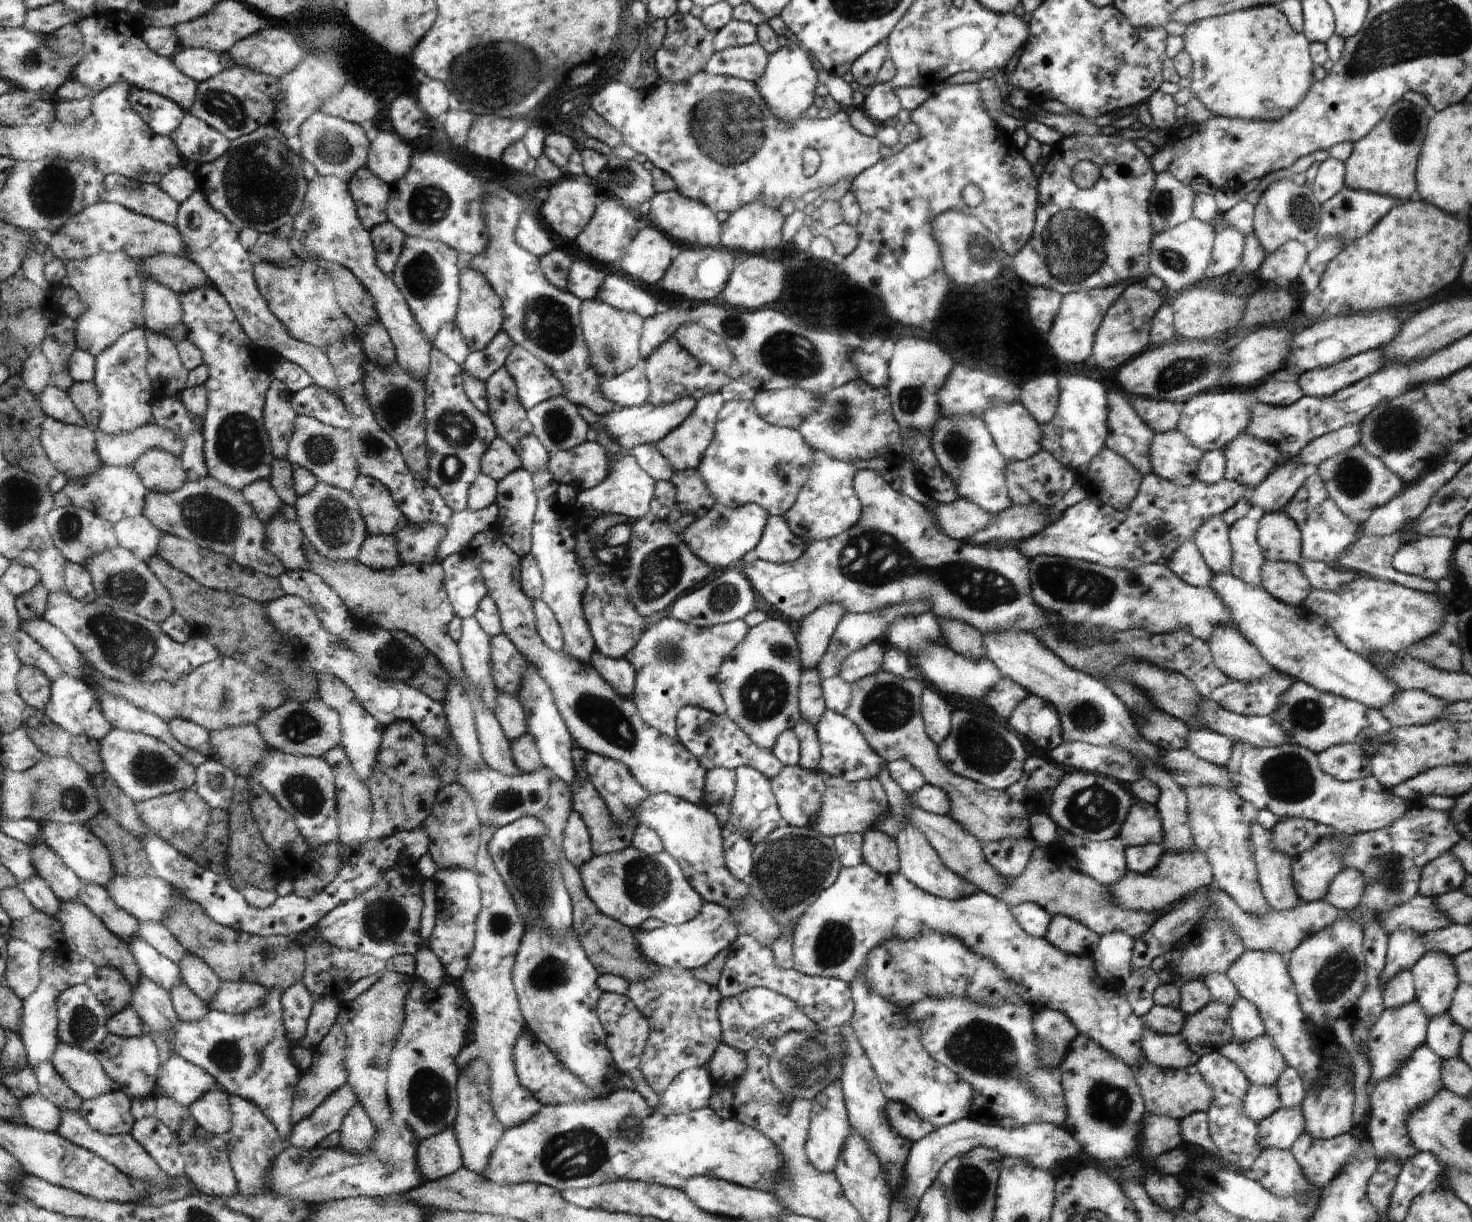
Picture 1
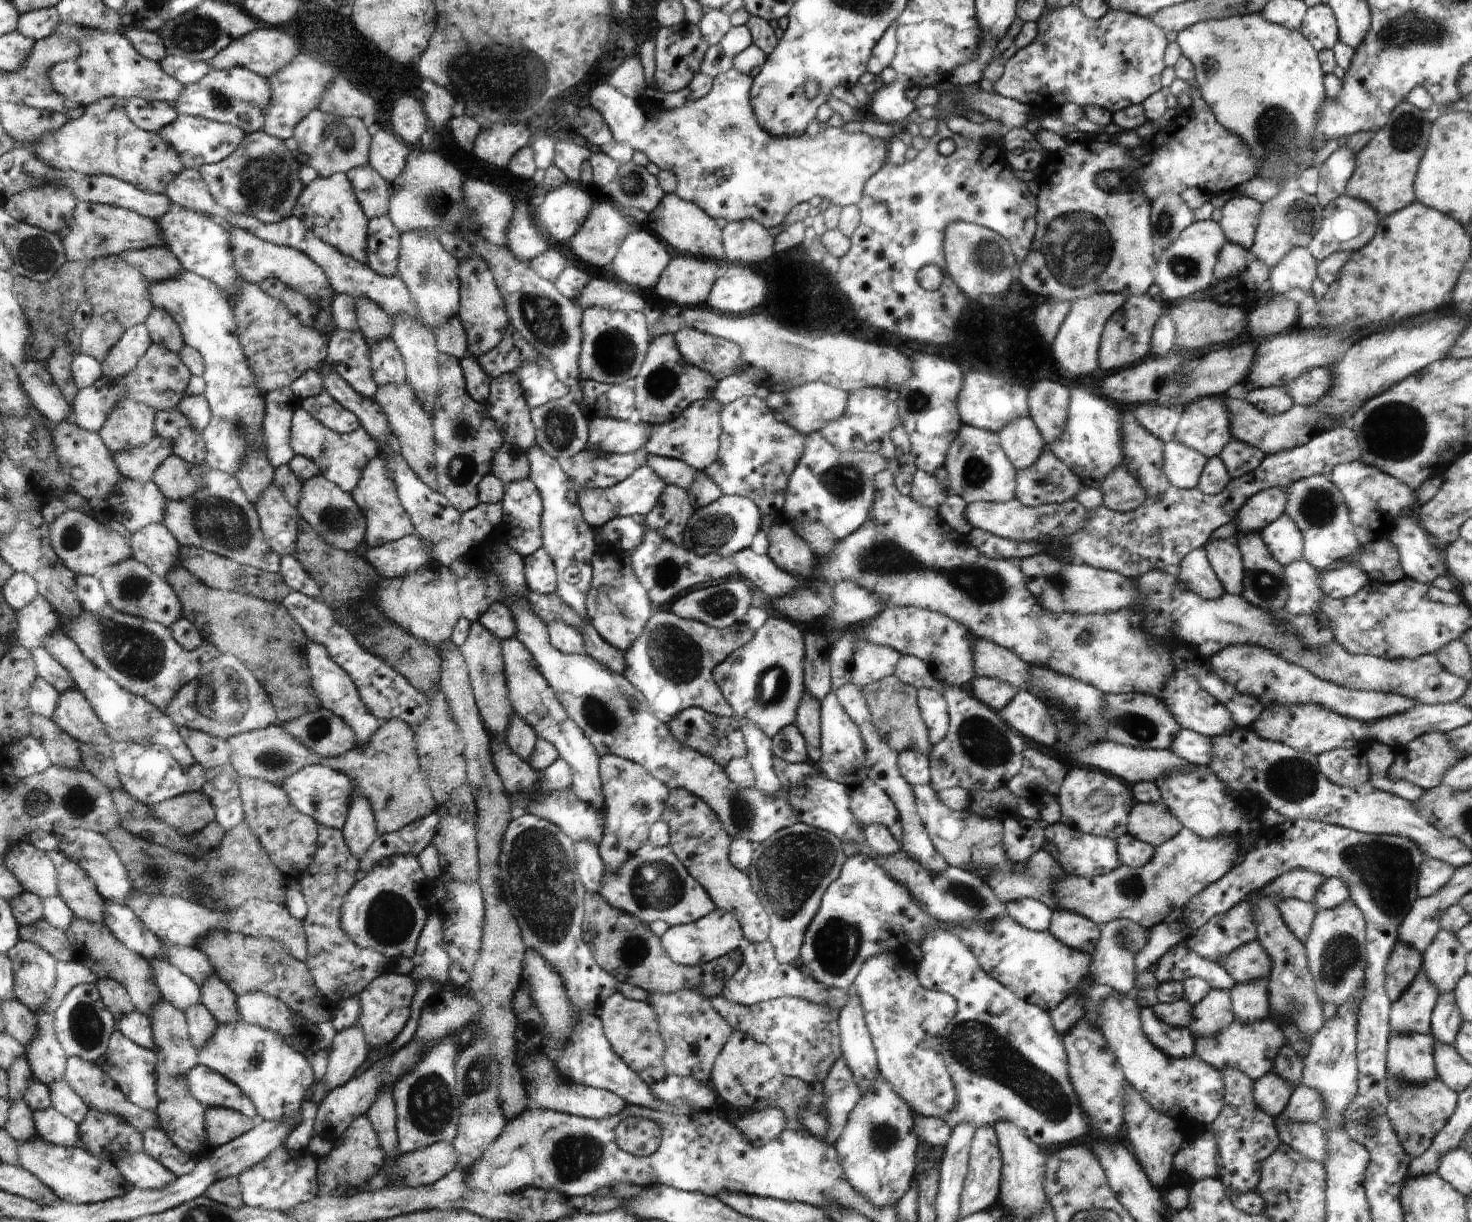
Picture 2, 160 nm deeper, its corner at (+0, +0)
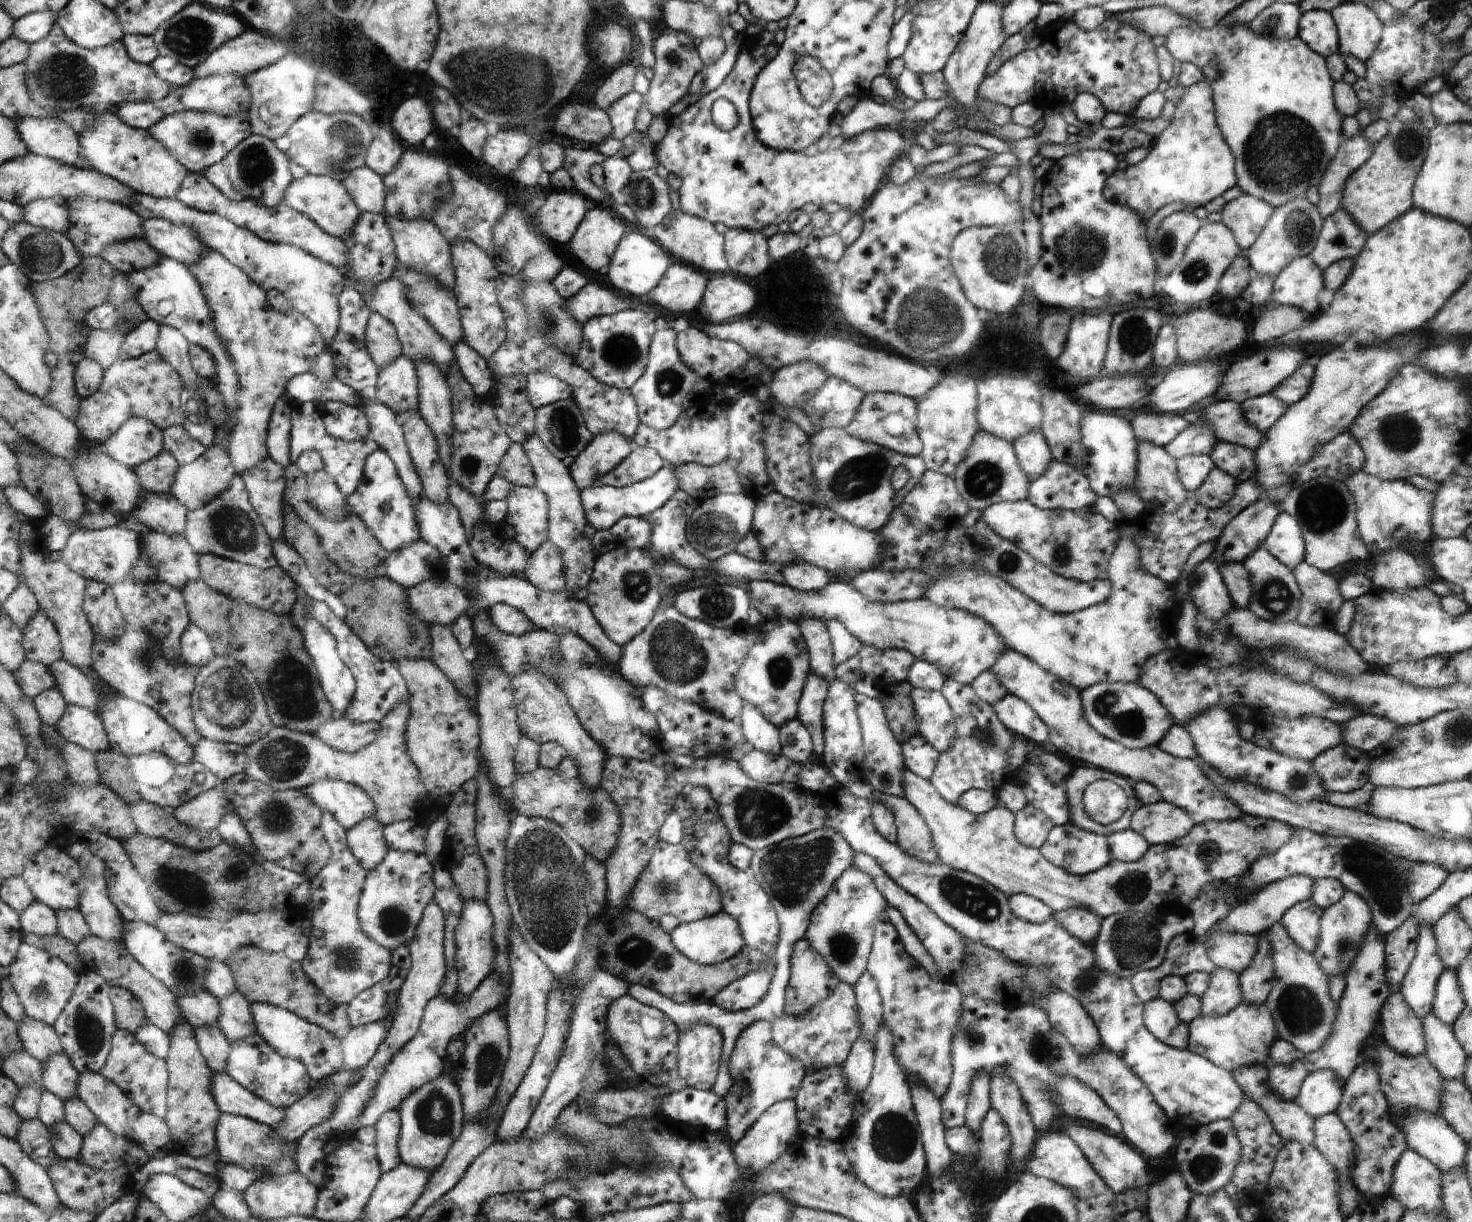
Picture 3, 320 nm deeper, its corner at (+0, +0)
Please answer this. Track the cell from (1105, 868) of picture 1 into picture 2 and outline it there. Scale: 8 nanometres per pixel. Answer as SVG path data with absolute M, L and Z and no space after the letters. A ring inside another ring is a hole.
M1063 824L1047 825L1045 829L1045 845L1043 850L1053 855L1053 858L1062 864L1066 875L1071 873L1074 876L1089 878L1101 877L1104 874L1112 872L1121 866L1120 854L1117 851L1117 842L1110 838L1100 837L1097 835L1087 834L1085 831L1077 830L1076 827L1065 826Z

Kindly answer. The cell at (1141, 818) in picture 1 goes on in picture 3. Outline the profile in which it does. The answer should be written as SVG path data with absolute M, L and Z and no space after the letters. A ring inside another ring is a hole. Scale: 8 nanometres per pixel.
M1164 800L1155 803L1142 805L1132 816L1131 829L1141 834L1151 845L1168 844L1186 836L1195 822L1190 815L1183 809Z

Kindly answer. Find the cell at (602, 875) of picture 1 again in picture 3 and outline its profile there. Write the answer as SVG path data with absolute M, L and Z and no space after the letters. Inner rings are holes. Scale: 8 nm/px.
M659 840L653 846L649 863L637 880L626 907L653 921L675 916L681 923L689 923L720 913L724 903L720 902L716 884L693 863L682 844L671 845Z

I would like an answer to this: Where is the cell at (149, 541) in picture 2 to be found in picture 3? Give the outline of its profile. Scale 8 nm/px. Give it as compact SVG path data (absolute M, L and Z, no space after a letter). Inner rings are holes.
M153 531L143 541L146 542L144 551L153 558L162 581L184 588L192 580L202 580L201 555L185 535Z

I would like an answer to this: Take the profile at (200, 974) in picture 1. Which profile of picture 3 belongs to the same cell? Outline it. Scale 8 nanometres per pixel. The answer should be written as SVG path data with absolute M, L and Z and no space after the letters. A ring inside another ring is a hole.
M239 992L230 993L219 1002L221 1016L217 1024L230 1042L243 1041L257 1034L252 1004L243 995Z

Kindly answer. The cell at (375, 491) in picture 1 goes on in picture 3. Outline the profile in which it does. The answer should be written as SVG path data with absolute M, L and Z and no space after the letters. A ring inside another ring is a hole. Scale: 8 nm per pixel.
M378 448L365 461L364 482L356 492L346 497L348 506L356 513L390 553L408 548L421 538L416 520L414 500L408 496L404 483L400 480L394 461Z

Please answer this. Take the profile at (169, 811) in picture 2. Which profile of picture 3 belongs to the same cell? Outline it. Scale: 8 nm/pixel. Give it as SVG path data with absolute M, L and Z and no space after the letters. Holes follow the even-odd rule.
M242 772L220 781L217 787L175 809L180 821L208 830L216 829L225 816L232 814L246 822L249 834L254 834L254 846L264 860L306 874L310 880L326 866L331 848L321 829L323 813L301 790L279 791Z

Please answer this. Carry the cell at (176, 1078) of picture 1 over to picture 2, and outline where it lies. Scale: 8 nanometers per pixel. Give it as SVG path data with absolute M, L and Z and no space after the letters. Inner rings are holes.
M208 1065L196 1066L190 1072L188 1082L194 1098L198 1098L209 1107L222 1106L260 1120L257 1107L250 1102L249 1098L246 1098L241 1087L234 1086L234 1083L230 1082L225 1075L218 1074L218 1071Z

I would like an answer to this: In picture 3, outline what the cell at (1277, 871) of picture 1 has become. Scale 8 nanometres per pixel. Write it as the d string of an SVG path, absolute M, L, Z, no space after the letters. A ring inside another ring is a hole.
M1310 898L1291 906L1280 921L1298 947L1314 954L1319 943L1319 922L1323 912Z

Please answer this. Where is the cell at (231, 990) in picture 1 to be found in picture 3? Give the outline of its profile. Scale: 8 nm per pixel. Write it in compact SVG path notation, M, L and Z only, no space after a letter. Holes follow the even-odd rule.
M253 1003L253 1017L256 1019L257 1034L279 1055L288 1057L306 1066L314 1083L331 1077L343 1068L343 1052L340 1041L328 1029L308 1022L289 1010L268 1003Z

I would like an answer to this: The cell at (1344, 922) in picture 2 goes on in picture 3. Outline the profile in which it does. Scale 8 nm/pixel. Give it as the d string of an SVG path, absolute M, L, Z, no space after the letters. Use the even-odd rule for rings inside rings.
M1348 890L1336 904L1324 910L1319 922L1319 943L1313 954L1324 973L1330 977L1333 974L1345 974L1357 956L1365 934L1372 928L1372 921L1371 908L1367 902L1359 894Z

